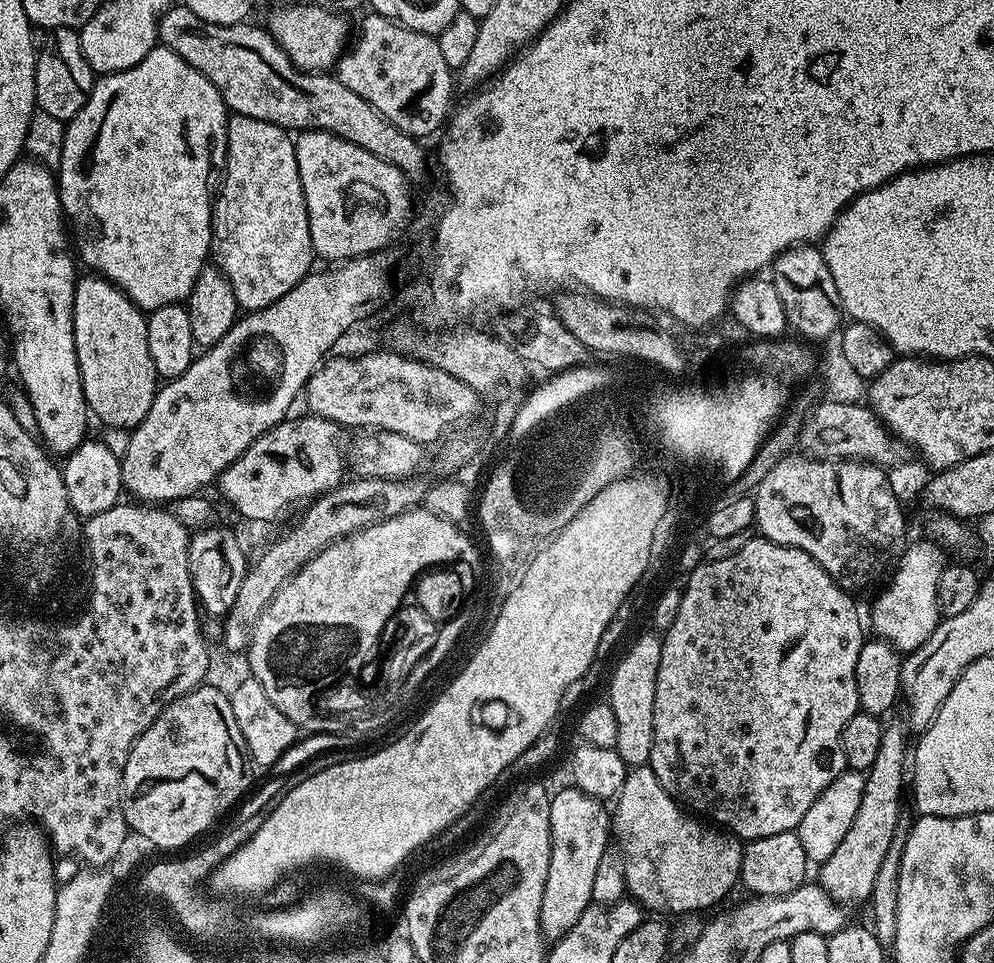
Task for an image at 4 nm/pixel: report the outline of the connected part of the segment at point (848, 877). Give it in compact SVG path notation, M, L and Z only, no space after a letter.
M889 719L884 724L882 730L882 746L878 746L878 758L874 758L874 766L870 766L866 773L864 789L862 790L862 802L858 802L858 814L854 814L854 822L850 830L846 830L846 838L842 838L842 843L833 848L830 858L826 858L819 865L820 877L818 883L820 887L834 898L837 904L849 906L848 904L861 904L867 901L869 894L874 890L874 878L878 873L878 868L882 866L882 858L885 857L891 840L898 833L897 826L900 822L900 795L906 792L906 760L904 755L909 755L910 740L908 744L908 728L900 720Z

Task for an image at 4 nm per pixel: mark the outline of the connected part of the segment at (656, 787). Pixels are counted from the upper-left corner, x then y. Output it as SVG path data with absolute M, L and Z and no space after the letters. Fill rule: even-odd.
M652 768L631 769L626 782L619 785L615 800L610 828L615 839L617 836L621 840L627 895L641 908L652 914L700 912L714 907L732 887L737 887L744 844L685 811L658 782Z

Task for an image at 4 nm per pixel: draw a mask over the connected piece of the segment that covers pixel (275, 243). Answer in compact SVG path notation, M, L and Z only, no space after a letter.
M229 115L228 159L222 173L222 192L223 188L224 200L217 199L214 204L210 256L215 267L226 274L241 309L245 313L257 312L290 294L290 290L294 290L294 286L307 278L314 268L310 222L302 182L298 178L298 158L293 137L270 122Z

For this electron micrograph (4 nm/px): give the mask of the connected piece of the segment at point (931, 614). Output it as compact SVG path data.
M920 538L917 544L909 543L890 579L883 585L884 593L872 604L872 628L876 631L873 633L888 644L893 644L901 654L922 646L922 642L926 642L926 638L930 638L930 634L934 634L940 625L942 617L938 610L938 578L946 567L944 556L945 549L927 538Z

